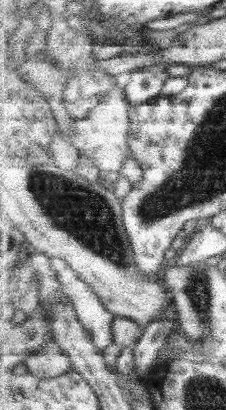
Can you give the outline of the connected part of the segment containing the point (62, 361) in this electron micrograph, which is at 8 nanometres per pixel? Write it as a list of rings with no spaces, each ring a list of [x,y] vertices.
[[[54,341],[44,343],[23,365],[36,381],[58,378],[73,370],[70,358]]]

